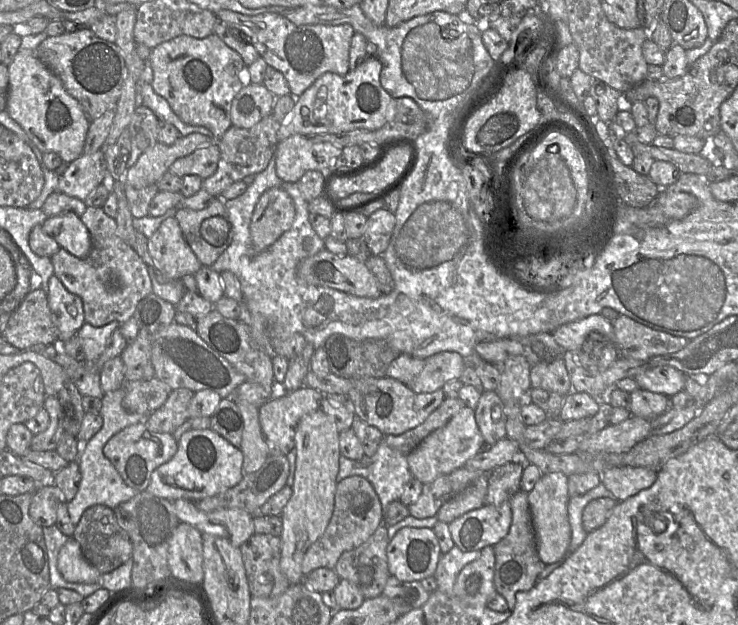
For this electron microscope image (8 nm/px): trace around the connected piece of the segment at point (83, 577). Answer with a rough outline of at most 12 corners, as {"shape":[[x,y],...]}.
{"shape":[[70,537],[57,568],[72,583],[95,583],[101,573]]}

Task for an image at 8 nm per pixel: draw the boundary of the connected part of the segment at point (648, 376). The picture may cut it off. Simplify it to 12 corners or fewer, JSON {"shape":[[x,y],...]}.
{"shape":[[671,366],[638,373],[639,388],[672,397],[685,389],[685,374]]}

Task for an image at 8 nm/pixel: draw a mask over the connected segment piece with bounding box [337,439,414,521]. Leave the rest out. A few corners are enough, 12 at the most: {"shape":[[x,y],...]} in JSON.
{"shape":[[384,439],[360,460],[340,455],[337,483],[354,475],[374,487],[383,508],[414,478],[407,456]]}

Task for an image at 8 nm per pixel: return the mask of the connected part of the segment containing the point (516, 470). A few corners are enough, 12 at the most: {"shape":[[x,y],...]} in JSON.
{"shape":[[520,460],[488,472],[486,505],[509,502],[520,491]]}

